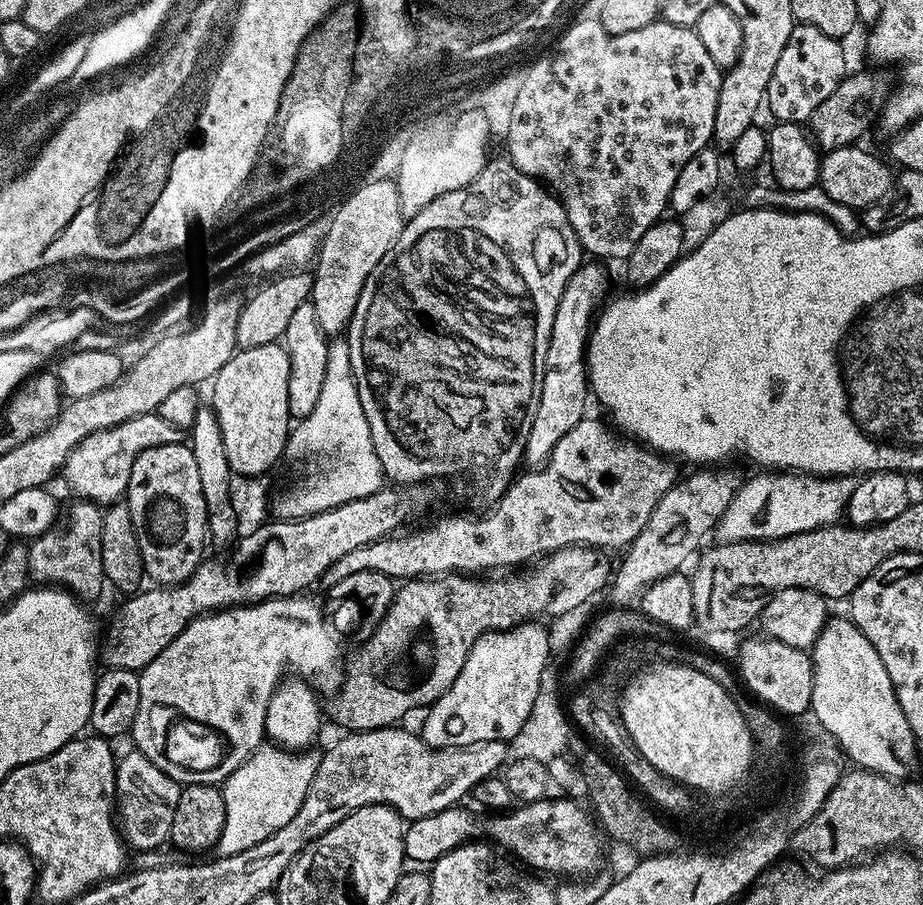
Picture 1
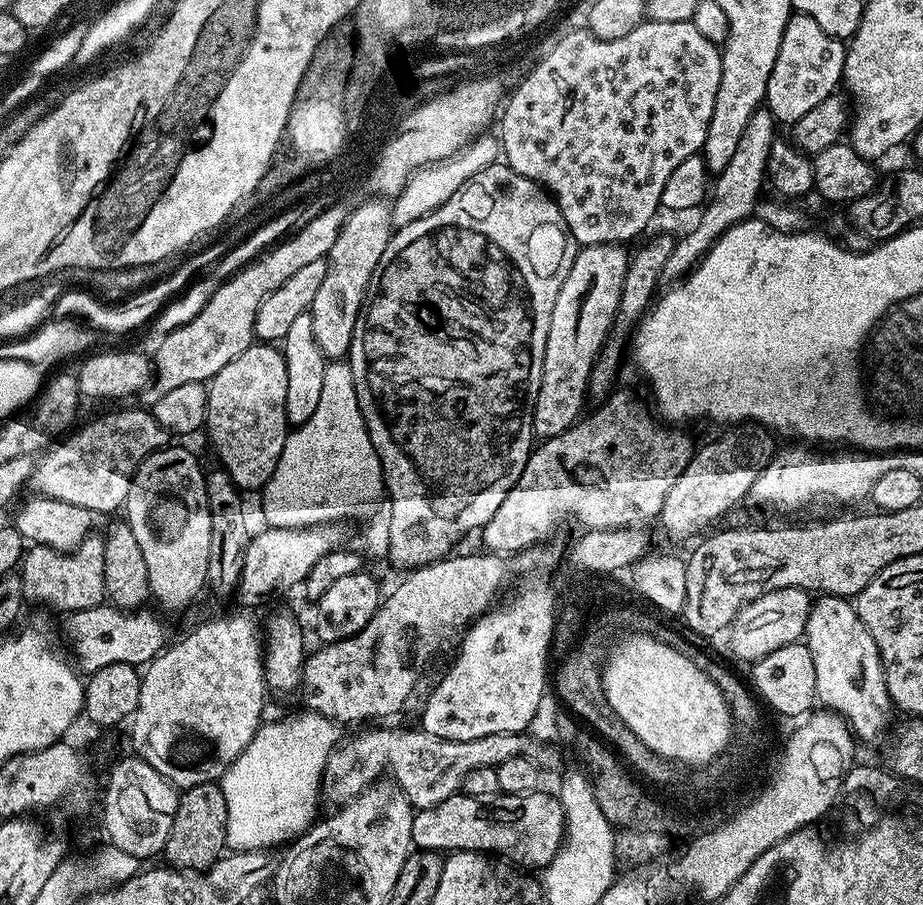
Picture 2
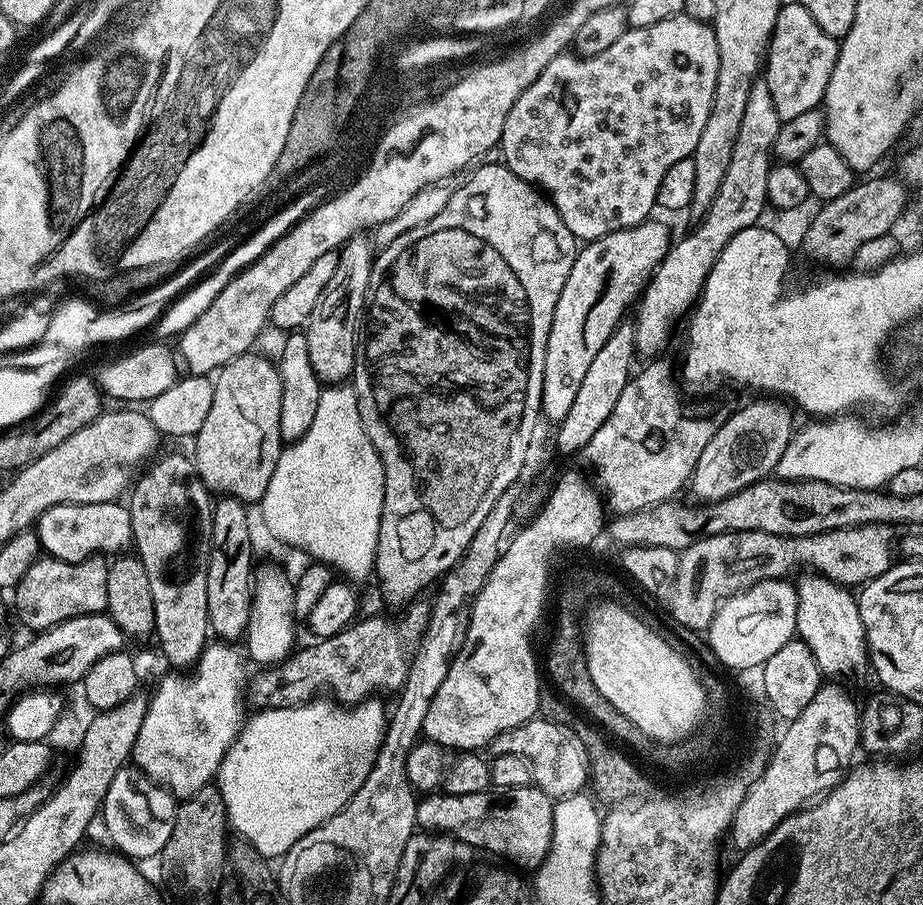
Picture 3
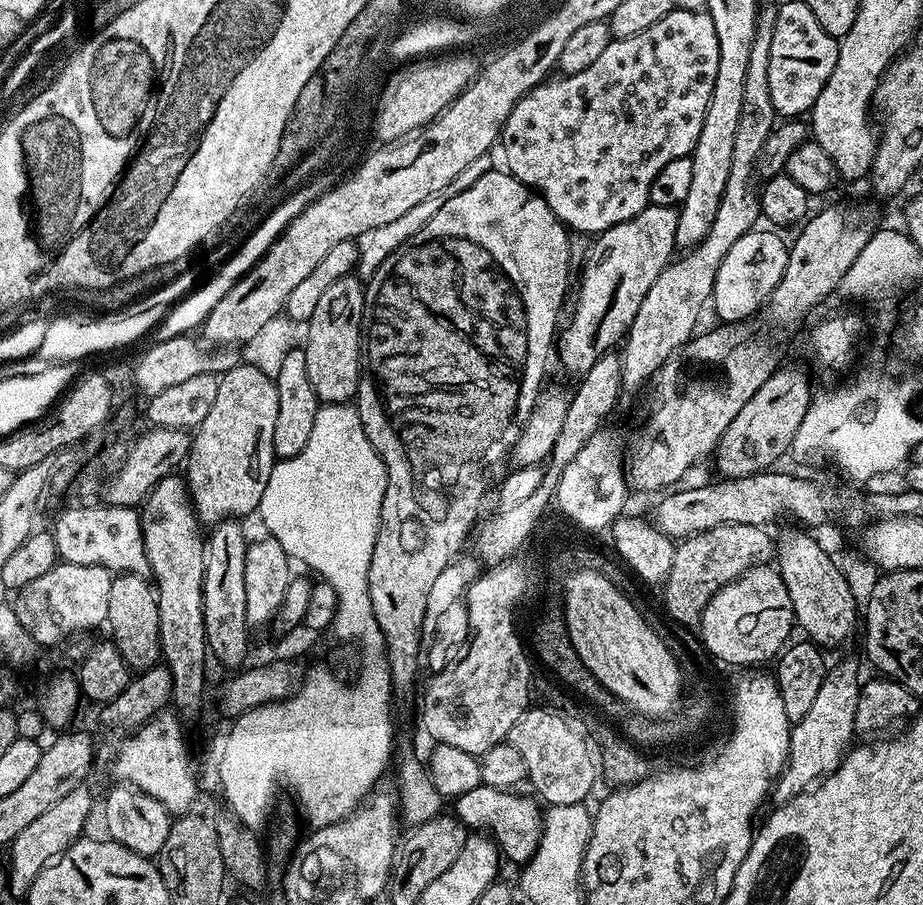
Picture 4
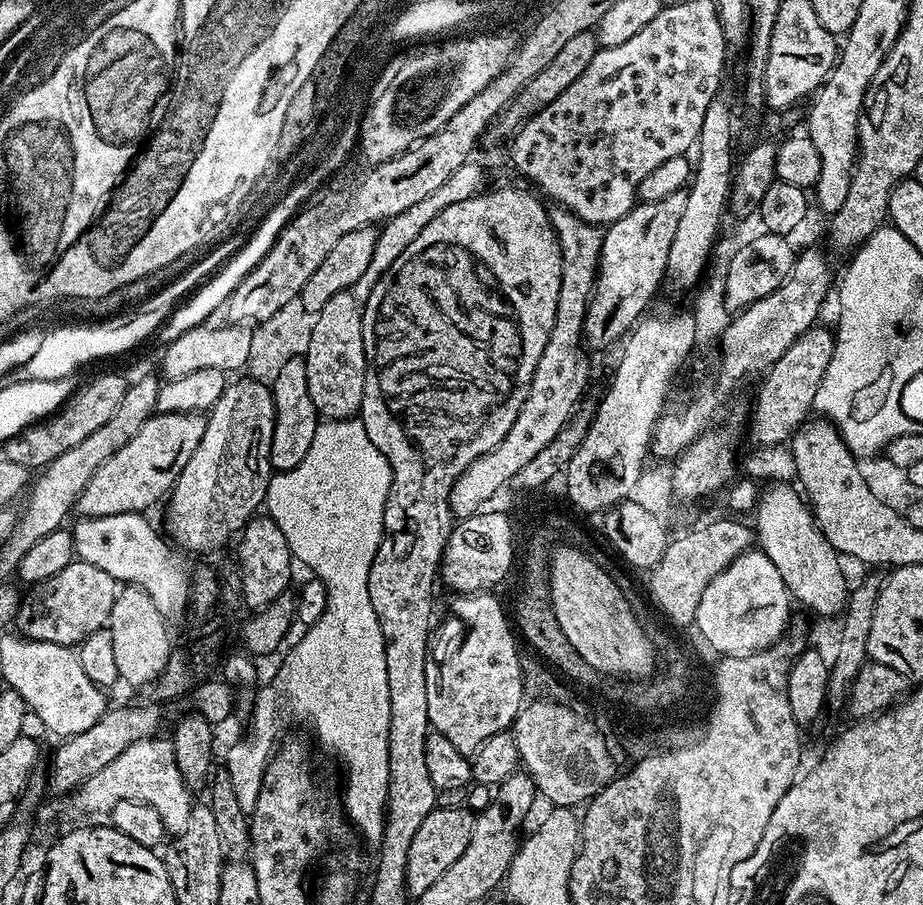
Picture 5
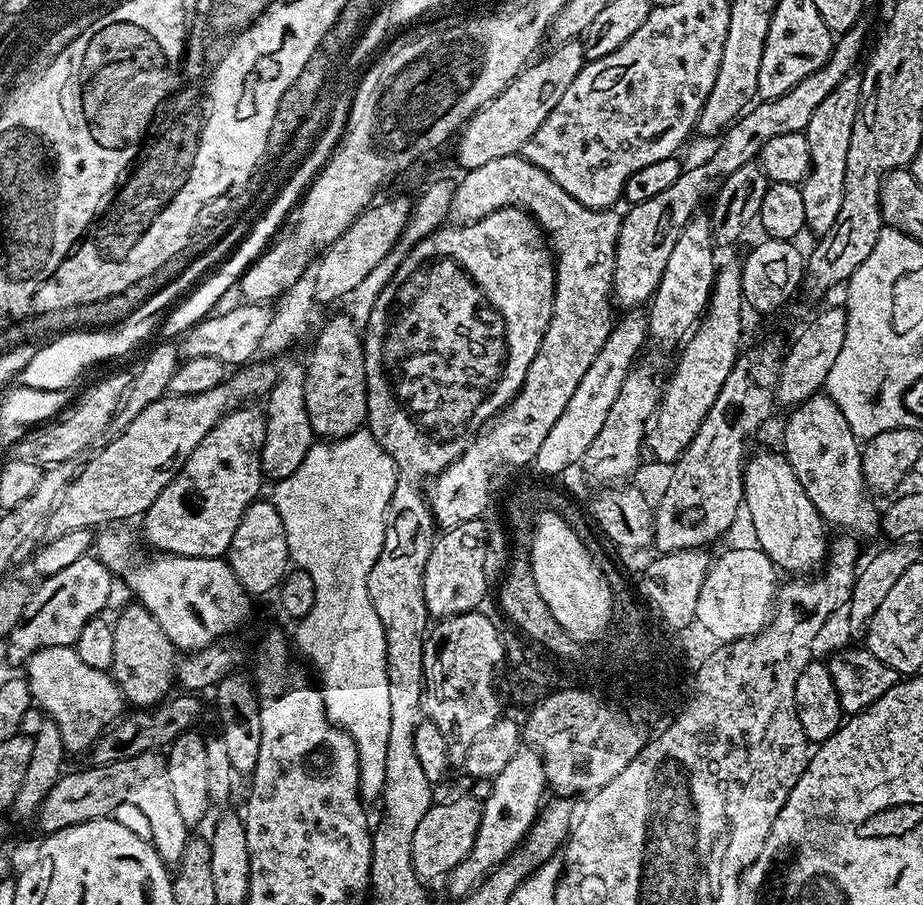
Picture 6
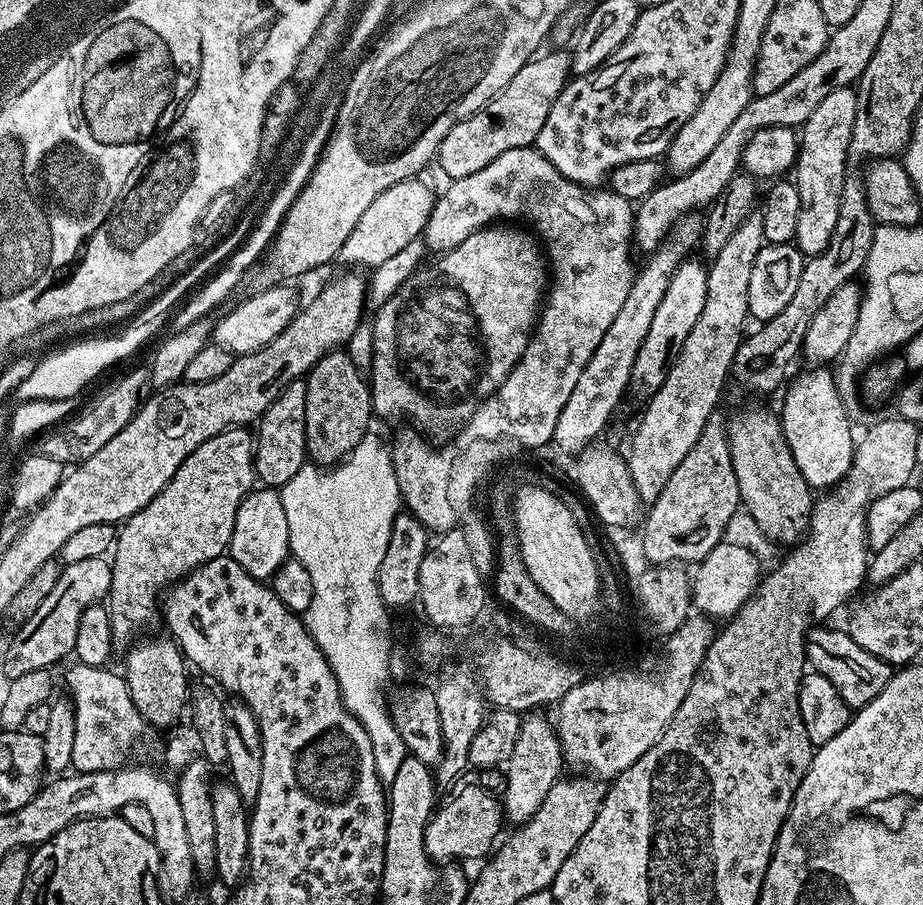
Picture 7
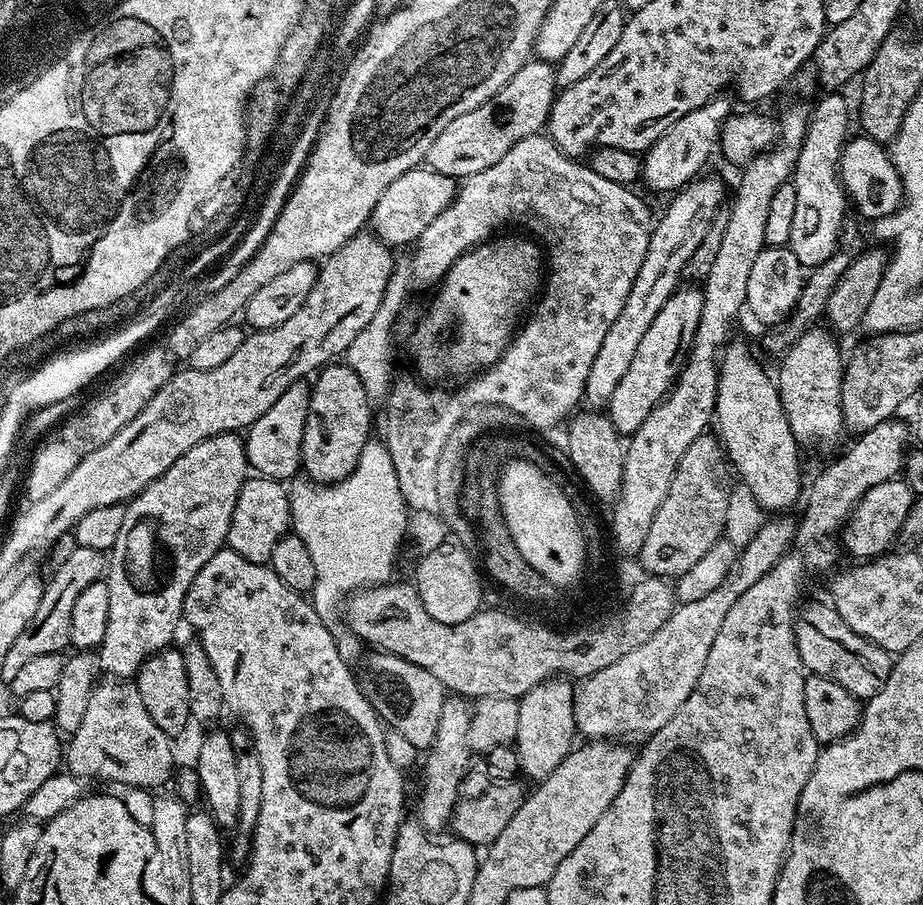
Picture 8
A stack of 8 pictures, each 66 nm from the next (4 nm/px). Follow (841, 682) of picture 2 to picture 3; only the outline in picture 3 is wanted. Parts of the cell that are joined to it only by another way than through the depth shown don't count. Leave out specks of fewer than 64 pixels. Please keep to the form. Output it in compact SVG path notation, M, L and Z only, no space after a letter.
M804 574L795 581L798 598L796 636L814 654L821 673L828 678L860 676L869 667L868 645L864 638L860 602L847 587L819 574Z

